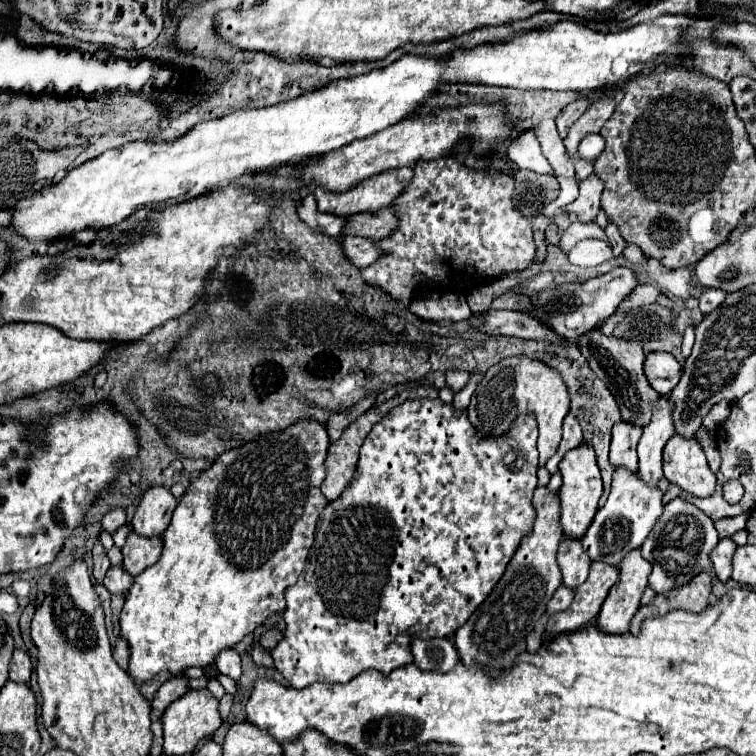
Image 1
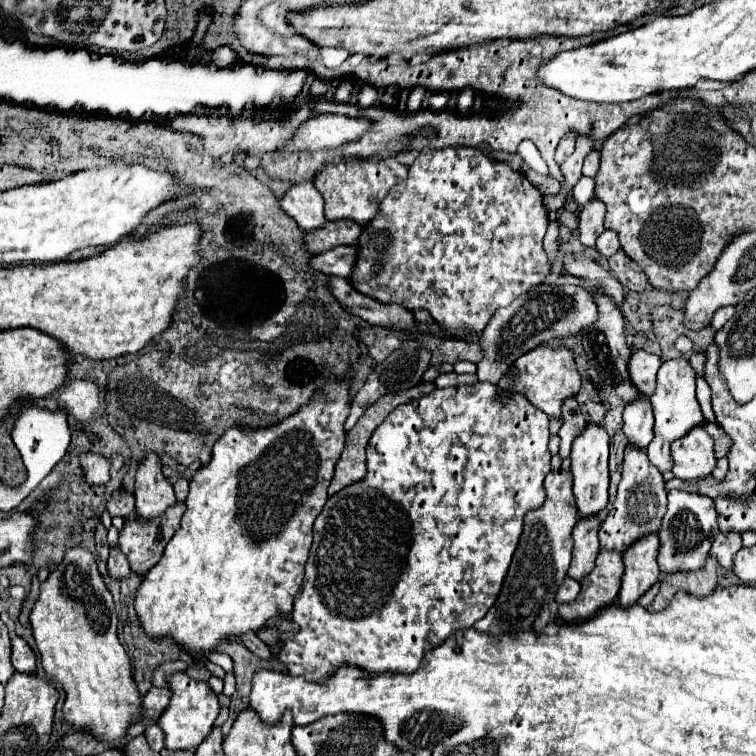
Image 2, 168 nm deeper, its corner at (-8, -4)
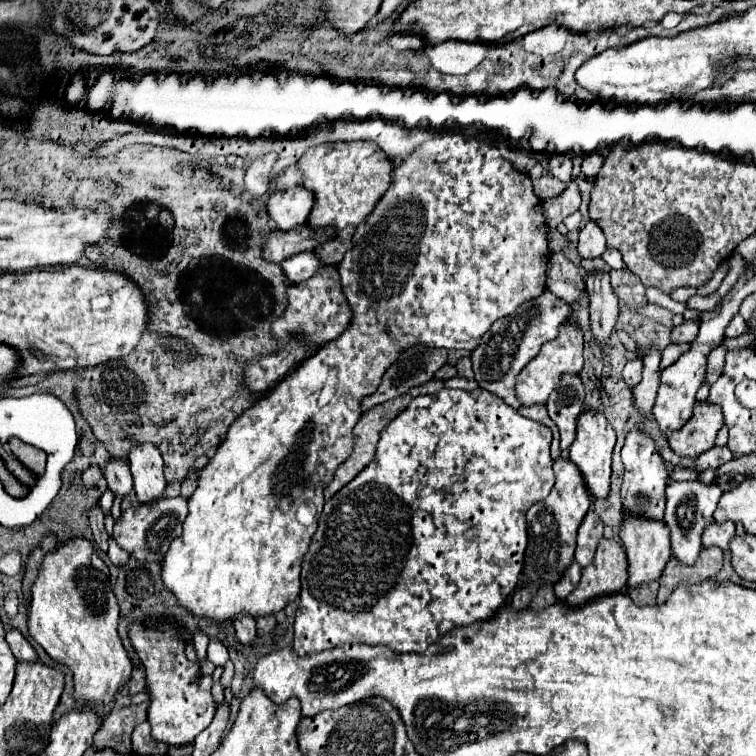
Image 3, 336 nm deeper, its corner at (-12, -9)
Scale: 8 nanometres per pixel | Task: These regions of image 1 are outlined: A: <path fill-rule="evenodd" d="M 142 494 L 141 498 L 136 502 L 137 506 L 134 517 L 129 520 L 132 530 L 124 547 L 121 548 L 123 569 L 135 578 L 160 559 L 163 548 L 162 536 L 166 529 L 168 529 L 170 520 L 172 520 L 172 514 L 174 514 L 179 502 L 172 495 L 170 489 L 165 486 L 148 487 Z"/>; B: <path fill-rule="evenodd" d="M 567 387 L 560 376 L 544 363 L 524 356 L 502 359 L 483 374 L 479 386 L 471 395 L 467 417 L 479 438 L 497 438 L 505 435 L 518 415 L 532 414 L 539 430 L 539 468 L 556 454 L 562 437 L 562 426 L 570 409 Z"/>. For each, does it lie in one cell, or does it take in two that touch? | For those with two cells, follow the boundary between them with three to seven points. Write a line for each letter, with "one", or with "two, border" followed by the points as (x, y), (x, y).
A: two, border (132, 528), (136, 533), (143, 536), (159, 536), (161, 538)
B: one

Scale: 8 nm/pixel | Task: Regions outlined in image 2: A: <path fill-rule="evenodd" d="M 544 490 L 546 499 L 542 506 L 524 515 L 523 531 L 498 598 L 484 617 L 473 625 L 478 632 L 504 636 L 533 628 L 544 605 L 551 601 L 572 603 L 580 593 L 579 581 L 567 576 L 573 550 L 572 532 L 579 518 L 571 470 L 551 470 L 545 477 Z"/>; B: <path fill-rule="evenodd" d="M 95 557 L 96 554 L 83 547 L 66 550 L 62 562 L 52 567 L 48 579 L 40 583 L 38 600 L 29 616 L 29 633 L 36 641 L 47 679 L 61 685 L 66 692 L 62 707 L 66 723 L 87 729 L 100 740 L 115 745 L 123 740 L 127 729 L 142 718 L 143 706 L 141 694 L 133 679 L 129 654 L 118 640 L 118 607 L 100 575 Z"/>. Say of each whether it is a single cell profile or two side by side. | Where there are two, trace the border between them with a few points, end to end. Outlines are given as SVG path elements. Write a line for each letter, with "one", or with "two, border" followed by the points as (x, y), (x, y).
A: two, border (567, 576), (557, 588), (555, 600)
B: one

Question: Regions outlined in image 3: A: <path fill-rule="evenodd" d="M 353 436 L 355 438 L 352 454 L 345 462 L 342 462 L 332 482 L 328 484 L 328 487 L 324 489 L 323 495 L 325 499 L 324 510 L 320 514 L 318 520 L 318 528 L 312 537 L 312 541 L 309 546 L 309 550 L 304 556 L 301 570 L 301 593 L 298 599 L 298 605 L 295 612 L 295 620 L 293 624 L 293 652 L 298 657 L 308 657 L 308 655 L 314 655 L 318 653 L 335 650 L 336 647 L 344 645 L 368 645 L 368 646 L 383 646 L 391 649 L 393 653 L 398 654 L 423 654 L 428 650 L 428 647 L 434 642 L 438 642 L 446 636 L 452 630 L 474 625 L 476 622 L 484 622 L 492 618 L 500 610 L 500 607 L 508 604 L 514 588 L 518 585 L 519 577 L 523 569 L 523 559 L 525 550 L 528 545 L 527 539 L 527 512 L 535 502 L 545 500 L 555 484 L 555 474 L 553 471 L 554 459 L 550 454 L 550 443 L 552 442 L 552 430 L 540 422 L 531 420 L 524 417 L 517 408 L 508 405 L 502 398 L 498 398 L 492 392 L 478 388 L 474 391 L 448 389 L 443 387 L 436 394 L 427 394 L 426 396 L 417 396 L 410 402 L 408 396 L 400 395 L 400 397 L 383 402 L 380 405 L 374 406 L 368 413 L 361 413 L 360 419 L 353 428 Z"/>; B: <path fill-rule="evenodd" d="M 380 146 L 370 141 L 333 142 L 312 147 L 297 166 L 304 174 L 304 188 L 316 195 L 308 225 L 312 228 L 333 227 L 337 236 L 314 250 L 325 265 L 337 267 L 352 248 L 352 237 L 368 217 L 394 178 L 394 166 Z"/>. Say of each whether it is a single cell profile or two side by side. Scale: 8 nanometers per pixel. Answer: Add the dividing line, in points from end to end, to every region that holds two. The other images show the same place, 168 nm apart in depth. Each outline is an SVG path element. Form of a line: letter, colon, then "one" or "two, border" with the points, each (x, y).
A: two, border (409, 401), (406, 408), (398, 413), (379, 432), (374, 457), (350, 481), (325, 500)
B: one

